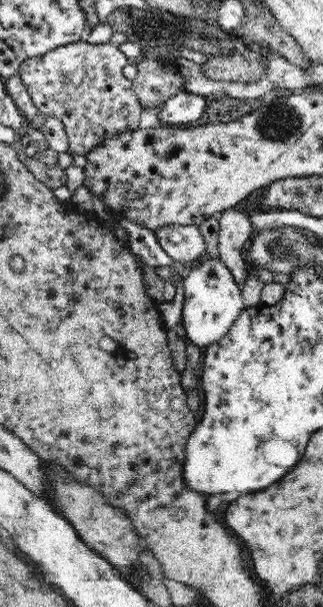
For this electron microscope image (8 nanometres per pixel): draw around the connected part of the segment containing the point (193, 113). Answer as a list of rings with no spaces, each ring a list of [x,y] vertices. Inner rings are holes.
[[[183,90],[175,97],[170,98],[162,106],[162,110],[149,111],[156,114],[161,119],[163,125],[181,124],[178,126],[185,126],[184,124],[196,122],[204,114],[206,103],[206,97]]]

